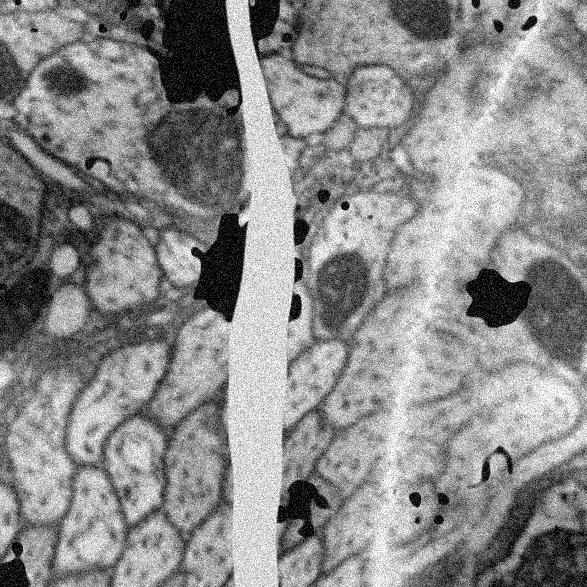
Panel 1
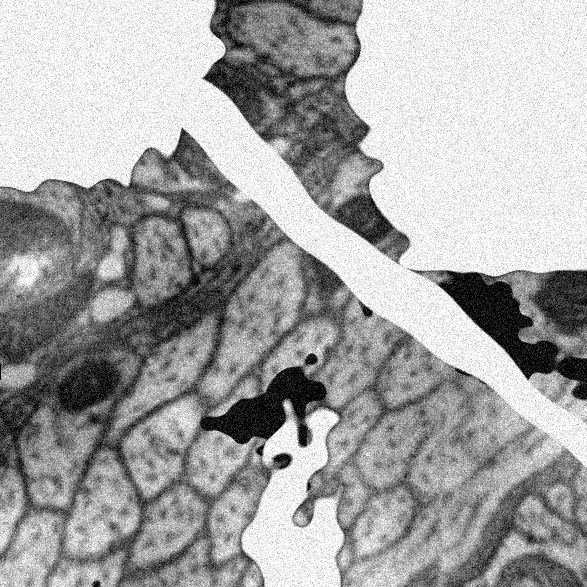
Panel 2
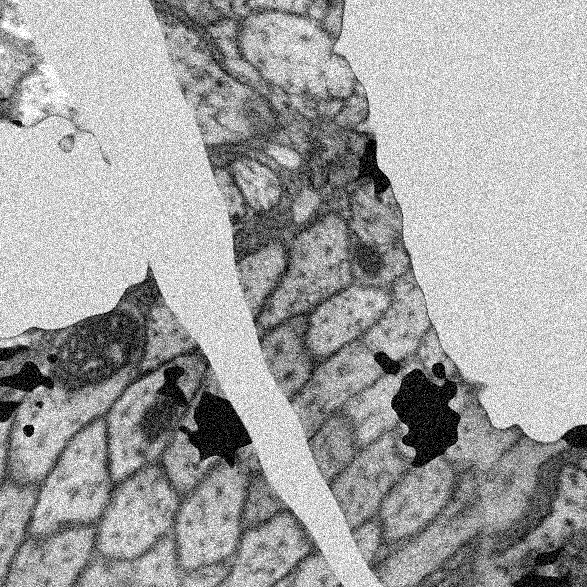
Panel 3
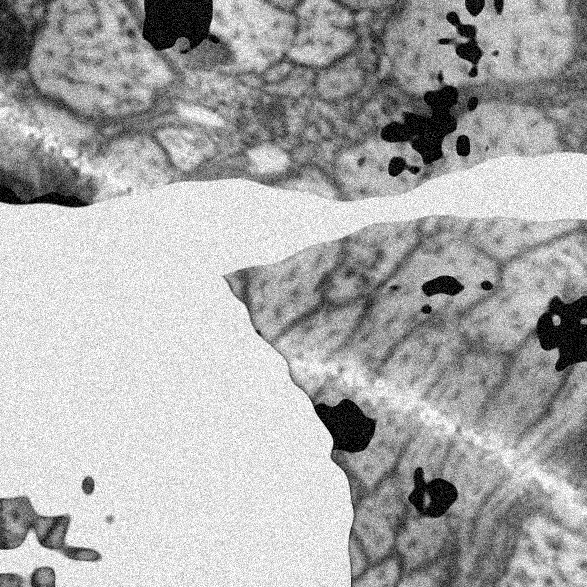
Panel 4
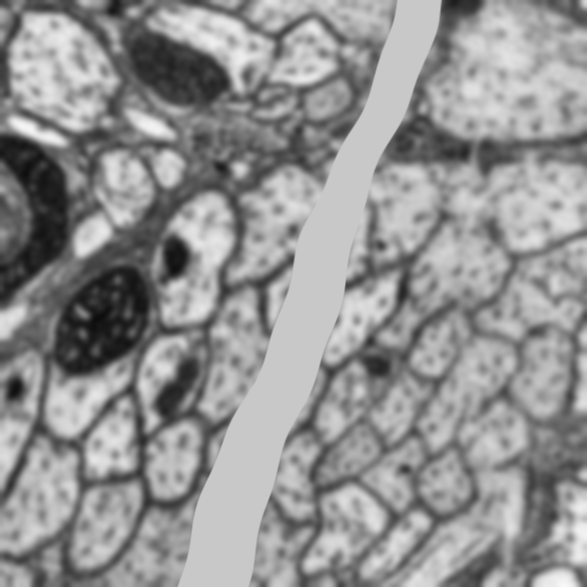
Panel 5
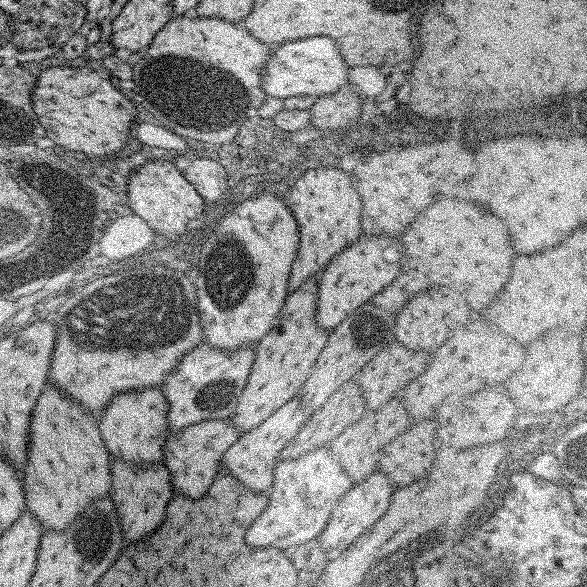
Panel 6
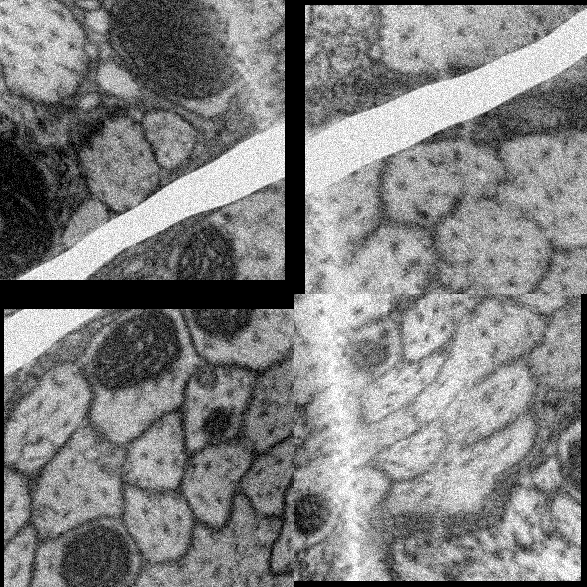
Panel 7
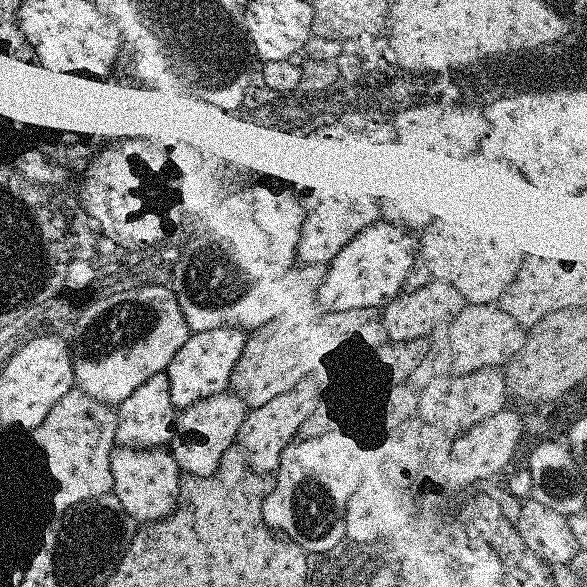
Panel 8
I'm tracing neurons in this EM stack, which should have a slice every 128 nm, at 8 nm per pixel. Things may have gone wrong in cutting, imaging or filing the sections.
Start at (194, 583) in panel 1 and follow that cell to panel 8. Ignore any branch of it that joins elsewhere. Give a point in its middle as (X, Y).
(268, 430)

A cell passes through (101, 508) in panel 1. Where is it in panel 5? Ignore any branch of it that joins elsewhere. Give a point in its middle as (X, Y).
(111, 448)

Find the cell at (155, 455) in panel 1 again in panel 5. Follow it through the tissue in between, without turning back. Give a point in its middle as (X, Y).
(169, 376)

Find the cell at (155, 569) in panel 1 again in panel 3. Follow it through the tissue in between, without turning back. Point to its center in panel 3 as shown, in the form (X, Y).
(136, 513)

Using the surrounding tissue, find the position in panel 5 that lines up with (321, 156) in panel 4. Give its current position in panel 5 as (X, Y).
(298, 168)

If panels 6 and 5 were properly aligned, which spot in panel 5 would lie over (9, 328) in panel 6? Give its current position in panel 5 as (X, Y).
(7, 339)

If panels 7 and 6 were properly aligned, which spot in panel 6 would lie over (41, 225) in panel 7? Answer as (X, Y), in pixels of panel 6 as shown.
(77, 228)

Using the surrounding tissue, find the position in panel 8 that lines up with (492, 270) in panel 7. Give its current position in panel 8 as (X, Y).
(458, 279)

